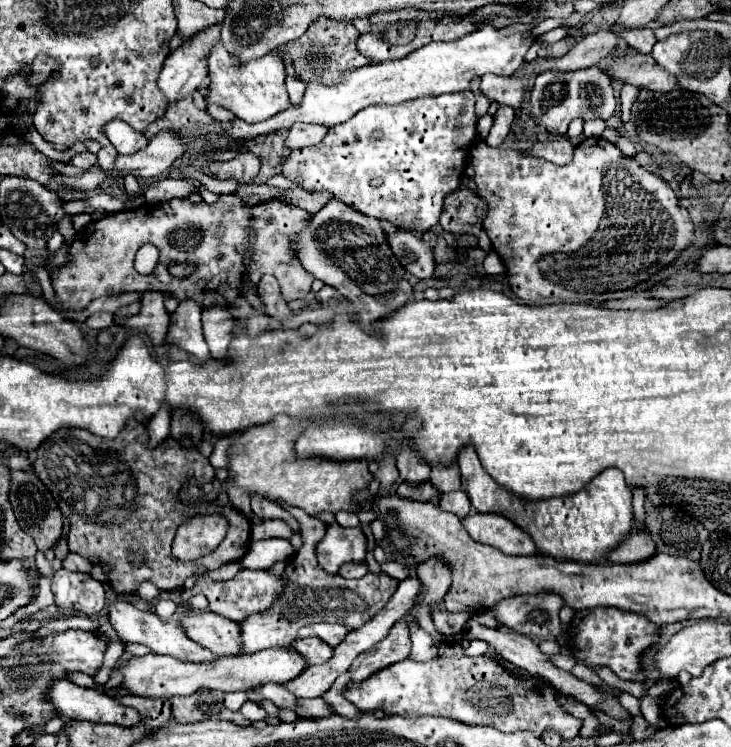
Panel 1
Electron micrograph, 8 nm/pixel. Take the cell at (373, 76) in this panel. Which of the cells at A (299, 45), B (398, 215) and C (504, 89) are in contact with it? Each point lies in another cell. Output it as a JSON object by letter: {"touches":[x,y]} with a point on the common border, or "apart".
{"A":{"touches":[340,77]},"B":{"touches":[398,103]},"C":{"touches":[497,75]}}

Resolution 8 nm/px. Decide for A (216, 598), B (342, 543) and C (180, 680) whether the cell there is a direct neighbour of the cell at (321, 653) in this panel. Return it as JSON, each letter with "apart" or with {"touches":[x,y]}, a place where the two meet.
{"A":"apart","B":"apart","C":{"touches":[300,654]}}

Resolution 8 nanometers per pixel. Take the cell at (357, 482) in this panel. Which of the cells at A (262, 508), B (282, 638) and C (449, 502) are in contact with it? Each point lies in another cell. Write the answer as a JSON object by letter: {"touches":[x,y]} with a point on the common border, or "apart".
{"A":{"touches":[265,498]},"B":{"touches":[297,507]},"C":"apart"}

